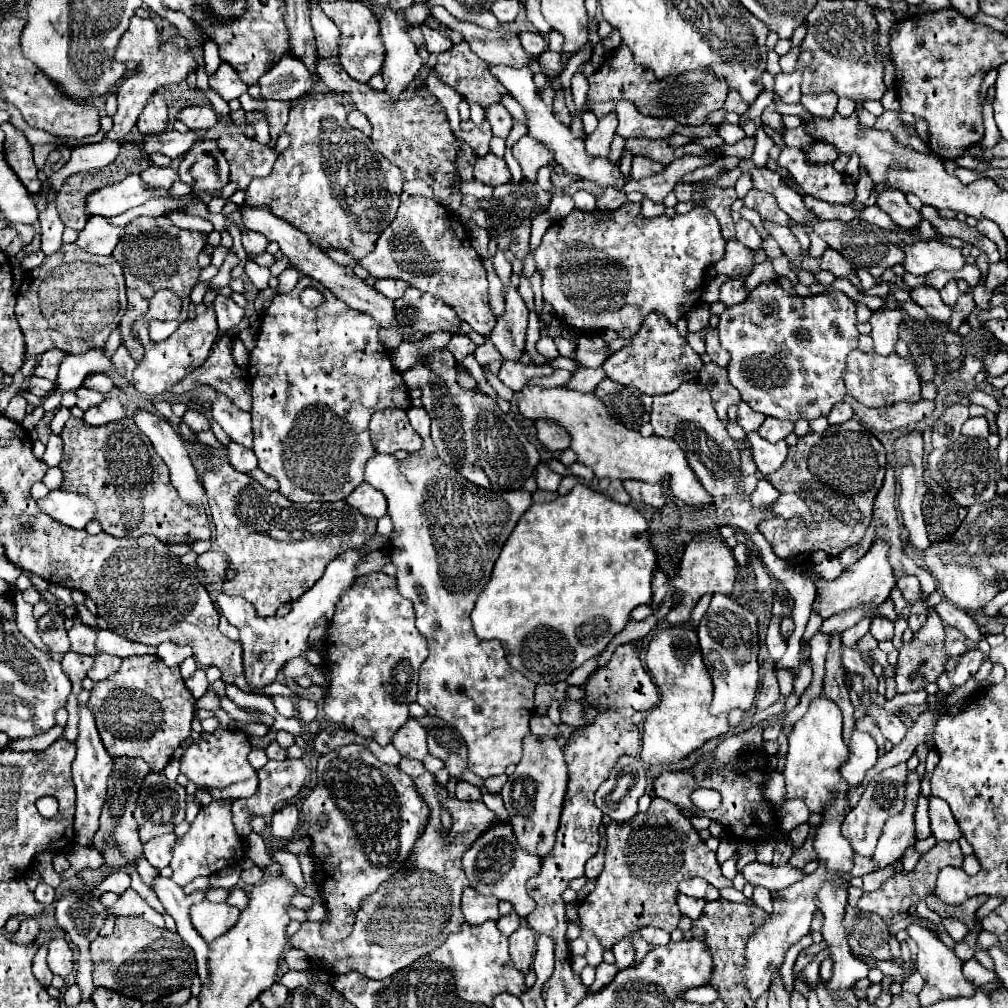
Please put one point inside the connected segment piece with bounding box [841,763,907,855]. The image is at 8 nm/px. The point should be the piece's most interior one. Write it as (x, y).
(883, 797)

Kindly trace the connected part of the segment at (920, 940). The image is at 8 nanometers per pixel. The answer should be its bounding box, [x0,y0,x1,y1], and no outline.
[907,925,977,1005]

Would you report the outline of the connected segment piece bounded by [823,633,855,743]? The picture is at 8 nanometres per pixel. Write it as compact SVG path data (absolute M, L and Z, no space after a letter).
M831 633L831 647L827 655L827 673L825 673L825 685L823 685L823 695L837 703L837 707L843 713L843 739L849 743L851 731L853 731L853 705L849 701L849 691L845 687L845 675L843 675L843 665L841 665L841 639L839 633Z

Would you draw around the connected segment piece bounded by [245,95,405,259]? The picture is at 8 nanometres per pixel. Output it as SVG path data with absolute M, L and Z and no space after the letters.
M331 95L301 99L289 113L287 133L291 137L289 149L279 155L269 177L251 181L245 191L247 203L269 207L271 213L307 233L311 243L321 245L323 249L345 251L353 259L369 255L375 249L379 235L395 219L401 187L405 183L403 171L397 165L387 163L387 159L375 151L371 139L347 123L347 109Z

